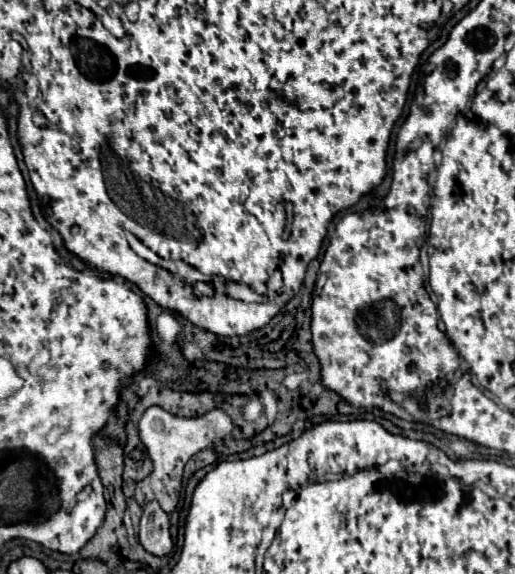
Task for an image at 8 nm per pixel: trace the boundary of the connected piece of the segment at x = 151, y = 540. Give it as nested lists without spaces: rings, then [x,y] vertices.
[[[151,502],[143,508],[139,542],[147,552],[155,556],[165,556],[174,548],[174,542],[169,534],[169,516],[161,510],[157,502]]]

